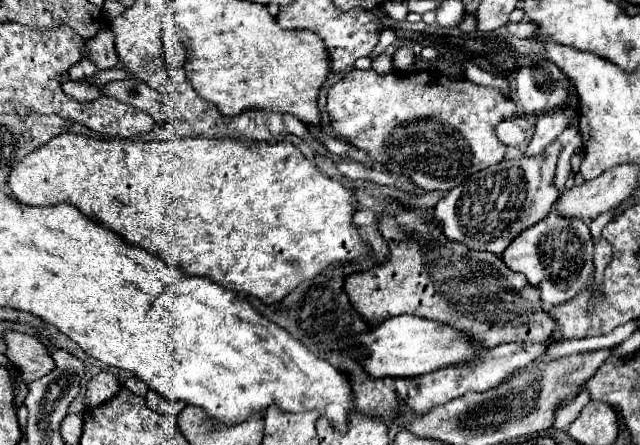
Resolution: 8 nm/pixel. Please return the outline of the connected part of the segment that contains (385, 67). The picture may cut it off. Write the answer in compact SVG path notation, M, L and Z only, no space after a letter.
M378 55L374 61L372 61L372 69L380 75L388 75L394 71L394 65L392 65L392 57L390 55Z

